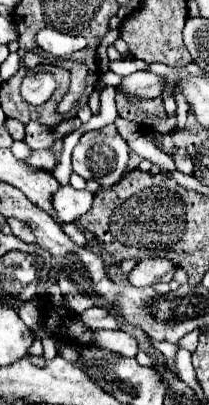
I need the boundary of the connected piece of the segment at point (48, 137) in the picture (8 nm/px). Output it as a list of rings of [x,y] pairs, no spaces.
[[[28,123],[26,125],[26,137],[24,141],[30,145],[30,149],[50,149],[50,145],[56,139],[62,139],[64,133],[64,123],[56,127],[56,131],[50,131],[48,127],[40,125],[40,123]]]

